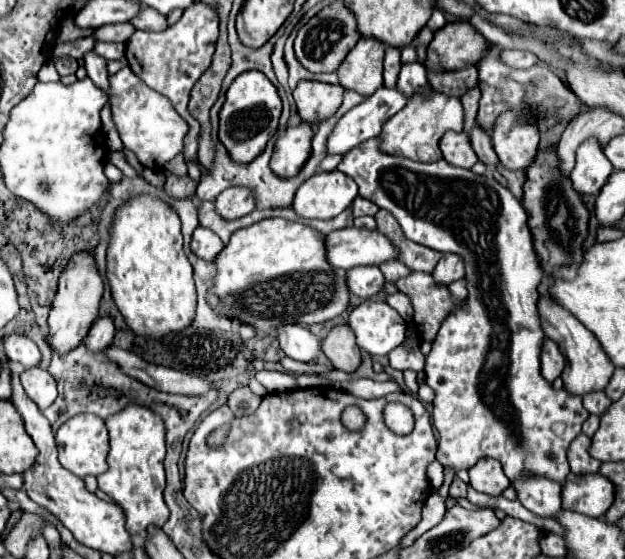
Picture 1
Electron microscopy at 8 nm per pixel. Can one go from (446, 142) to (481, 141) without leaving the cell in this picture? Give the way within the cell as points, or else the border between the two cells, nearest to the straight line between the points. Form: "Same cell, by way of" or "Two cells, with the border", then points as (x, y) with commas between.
Two cells, with the border (470, 134), (470, 142), (473, 144), (473, 149), (475, 150), (475, 153), (477, 154), (479, 161)

